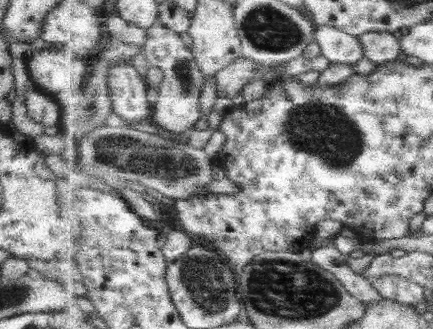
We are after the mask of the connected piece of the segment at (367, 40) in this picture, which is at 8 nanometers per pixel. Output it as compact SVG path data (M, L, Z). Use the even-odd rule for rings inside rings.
M368 32L362 34L359 41L363 44L365 57L376 65L397 60L403 52L399 35L388 32Z

